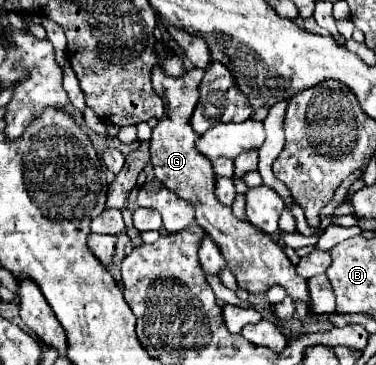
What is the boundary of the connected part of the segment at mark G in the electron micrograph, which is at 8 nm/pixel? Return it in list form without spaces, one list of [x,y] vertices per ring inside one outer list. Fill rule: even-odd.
[[[159,67],[153,69],[153,89],[165,101],[165,115],[153,127],[151,145],[149,145],[155,179],[159,179],[163,185],[167,185],[167,189],[171,189],[173,193],[177,193],[195,207],[195,221],[217,243],[223,257],[227,259],[227,267],[235,275],[237,285],[241,289],[253,293],[253,291],[265,291],[273,285],[281,285],[293,301],[303,301],[307,307],[311,307],[307,281],[303,281],[303,277],[295,273],[295,267],[287,259],[283,245],[271,235],[259,233],[259,229],[255,229],[251,223],[239,221],[231,213],[231,207],[225,207],[215,199],[213,193],[215,173],[211,169],[211,161],[203,159],[203,155],[195,149],[195,141],[199,139],[199,135],[195,135],[189,123],[191,109],[195,109],[195,101],[199,95],[197,87],[203,81],[203,75],[205,75],[203,69],[193,69],[185,77],[175,79],[175,77],[167,77]]]

